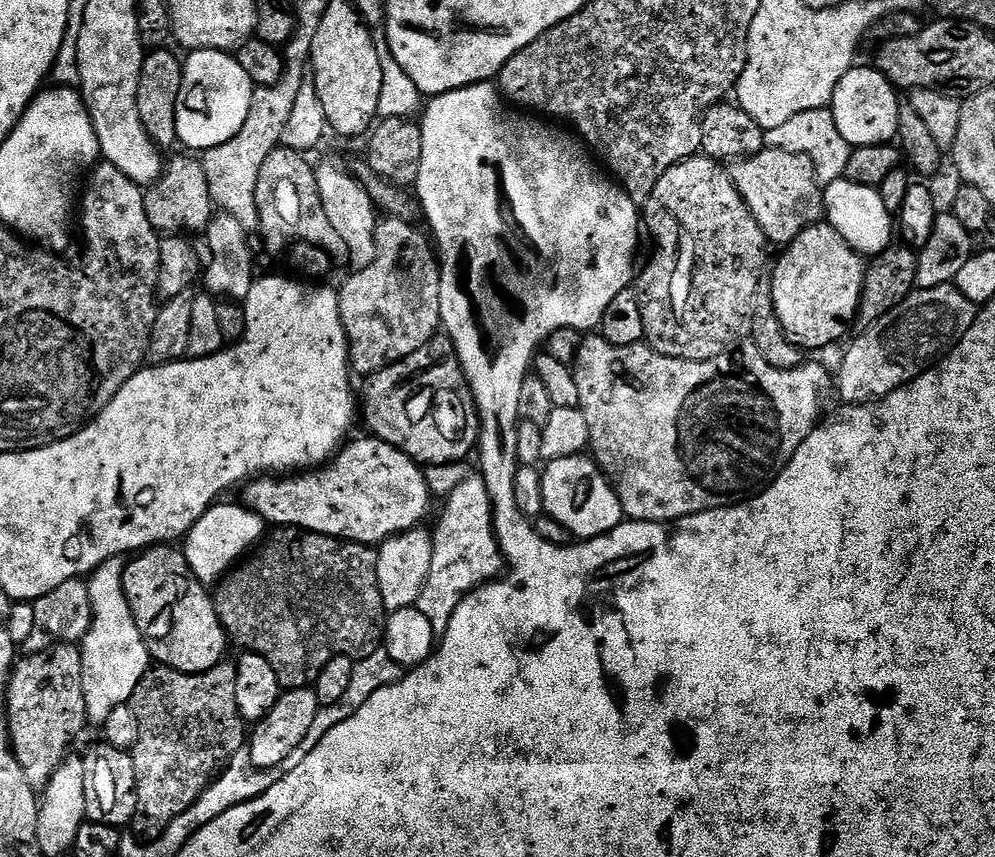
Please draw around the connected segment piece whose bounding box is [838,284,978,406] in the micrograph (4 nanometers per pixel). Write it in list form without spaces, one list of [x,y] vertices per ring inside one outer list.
[[[943,284],[937,288],[916,288],[901,304],[894,306],[894,310],[890,310],[882,318],[878,318],[878,322],[867,325],[867,327],[863,329],[864,333],[849,346],[848,353],[845,354],[844,361],[840,364],[840,376],[838,372],[838,396],[840,392],[841,398],[844,399],[843,403],[848,406],[854,404],[868,404],[871,400],[883,400],[885,396],[888,396],[894,390],[898,390],[903,384],[908,384],[914,378],[918,378],[921,374],[928,371],[933,361],[943,357],[946,350],[955,348],[961,338],[970,330],[970,326],[974,326],[977,311],[977,303],[971,301],[970,298],[966,297],[964,293],[960,292],[959,289],[952,284]]]

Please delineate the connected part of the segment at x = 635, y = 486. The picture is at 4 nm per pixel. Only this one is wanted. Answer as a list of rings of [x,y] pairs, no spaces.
[[[588,334],[583,337],[580,349],[577,351],[574,371],[578,382],[579,409],[586,418],[586,426],[590,430],[588,448],[591,455],[612,484],[612,489],[618,494],[625,517],[628,520],[645,520],[655,524],[667,524],[715,508],[729,508],[759,496],[788,465],[790,458],[794,458],[798,446],[802,446],[802,442],[806,442],[808,435],[821,423],[825,415],[824,407],[828,404],[828,395],[831,392],[833,395],[834,392],[833,373],[831,376],[822,365],[805,362],[791,370],[775,368],[770,366],[770,362],[766,362],[766,358],[762,358],[762,354],[758,354],[758,350],[750,342],[744,342],[737,352],[732,350],[709,360],[679,360],[660,355],[644,342],[630,346],[614,346],[605,340],[603,335]]]

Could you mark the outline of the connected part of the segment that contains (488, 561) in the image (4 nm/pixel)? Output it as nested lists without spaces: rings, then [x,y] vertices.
[[[430,464],[423,469],[427,488],[433,497],[448,496],[437,528],[433,531],[430,574],[416,603],[420,612],[430,618],[436,637],[443,637],[449,628],[454,610],[469,592],[497,579],[504,568],[503,552],[492,527],[492,499],[486,490],[484,477],[470,474],[470,464]]]

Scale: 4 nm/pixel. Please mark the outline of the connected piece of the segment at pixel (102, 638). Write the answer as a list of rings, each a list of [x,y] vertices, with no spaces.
[[[123,559],[108,560],[91,573],[86,580],[90,590],[92,625],[79,645],[79,650],[82,654],[82,686],[86,698],[86,710],[89,721],[93,725],[96,723],[96,726],[103,725],[104,720],[110,718],[110,714],[118,706],[128,704],[131,701],[138,682],[142,682],[144,675],[150,671],[150,657],[146,650],[146,642],[134,622],[128,599],[124,593],[124,566],[125,561]]]

